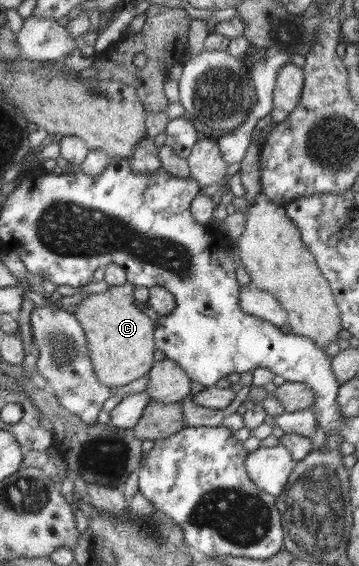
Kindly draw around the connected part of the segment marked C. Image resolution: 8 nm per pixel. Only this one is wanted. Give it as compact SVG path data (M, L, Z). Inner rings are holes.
M111 285L101 293L87 294L73 312L83 327L91 362L100 383L120 387L146 375L153 366L154 322L135 306L135 285Z

